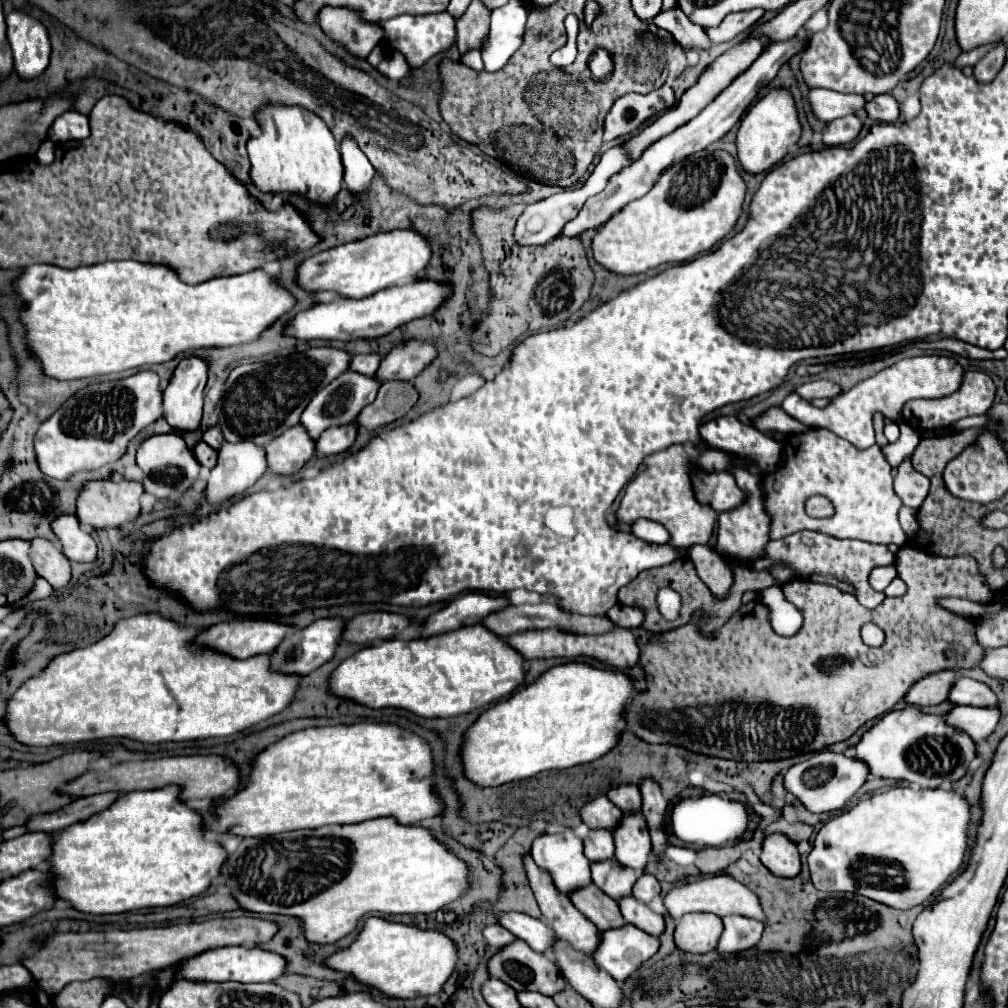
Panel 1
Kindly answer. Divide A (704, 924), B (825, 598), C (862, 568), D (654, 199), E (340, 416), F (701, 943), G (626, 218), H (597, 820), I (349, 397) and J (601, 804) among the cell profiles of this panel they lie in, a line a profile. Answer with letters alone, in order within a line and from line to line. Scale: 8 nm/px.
A F
B
C
D G
E I
H J

